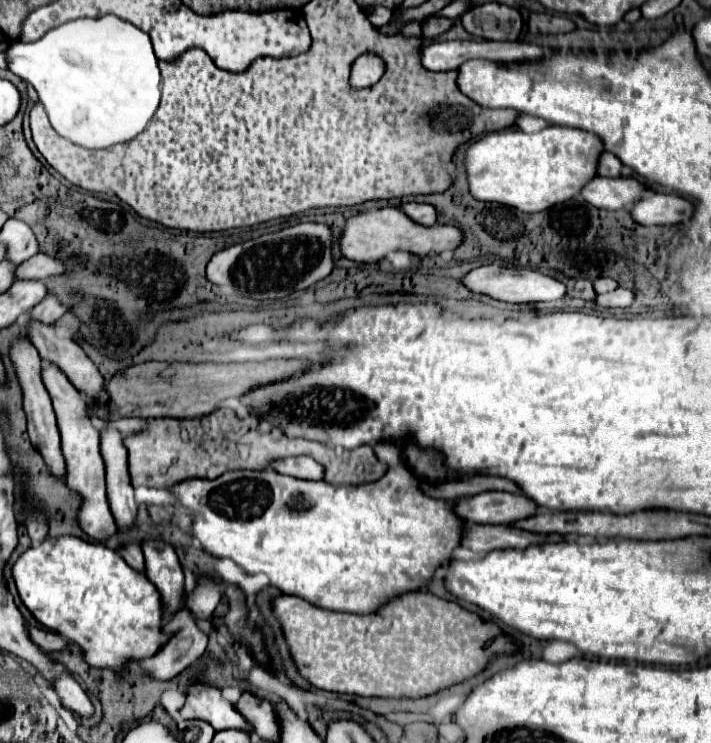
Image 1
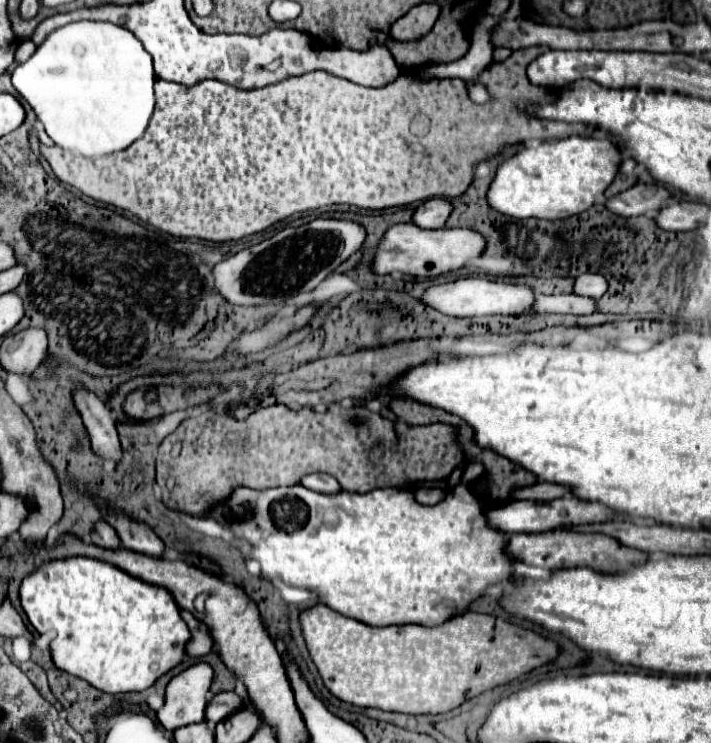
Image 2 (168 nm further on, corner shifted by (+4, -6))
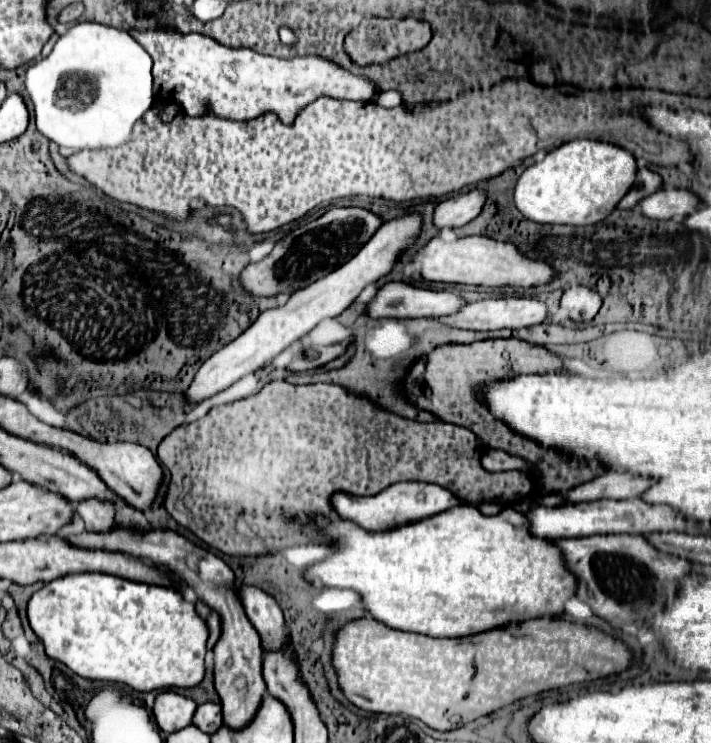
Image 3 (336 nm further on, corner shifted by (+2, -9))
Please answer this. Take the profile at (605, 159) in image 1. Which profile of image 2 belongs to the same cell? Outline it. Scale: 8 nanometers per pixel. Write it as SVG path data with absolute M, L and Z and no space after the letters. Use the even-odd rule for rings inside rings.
M624 159L624 161L622 161L622 165L620 165L620 171L618 171L618 175L616 175L614 183L612 183L612 185L608 187L608 191L606 191L606 197L608 197L608 199L636 185L634 167L636 167L636 161L634 161L634 159Z

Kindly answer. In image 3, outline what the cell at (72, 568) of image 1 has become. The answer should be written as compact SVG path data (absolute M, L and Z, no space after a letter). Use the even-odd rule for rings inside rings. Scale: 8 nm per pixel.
M102 572L66 574L32 594L28 602L28 620L36 636L44 642L46 654L88 680L118 682L138 692L152 692L192 688L204 678L206 622L198 618L194 604L186 602L178 590L162 590L162 586L146 586Z

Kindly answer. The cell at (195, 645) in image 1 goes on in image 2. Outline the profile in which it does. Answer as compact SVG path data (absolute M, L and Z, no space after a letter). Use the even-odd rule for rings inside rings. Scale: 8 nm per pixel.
M190 611L180 613L182 619L188 623L192 639L188 643L188 655L190 657L200 657L212 651L212 635L208 635L208 627L204 627L202 621L198 621Z

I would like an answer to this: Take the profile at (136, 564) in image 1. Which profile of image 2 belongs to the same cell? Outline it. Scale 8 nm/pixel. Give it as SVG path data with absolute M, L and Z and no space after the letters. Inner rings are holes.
M106 521L96 523L96 527L92 529L92 543L98 547L106 547L106 549L118 549L120 547L120 539L118 539L116 531Z

